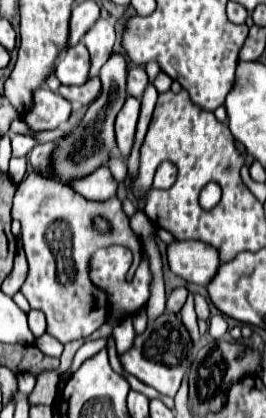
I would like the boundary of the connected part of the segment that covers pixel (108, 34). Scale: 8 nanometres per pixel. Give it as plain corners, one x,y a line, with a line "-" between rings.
98,18
96,24
86,32
84,42
90,50
92,58
92,68
90,76
96,76
102,64
110,58
112,48
114,48
114,24
108,18

